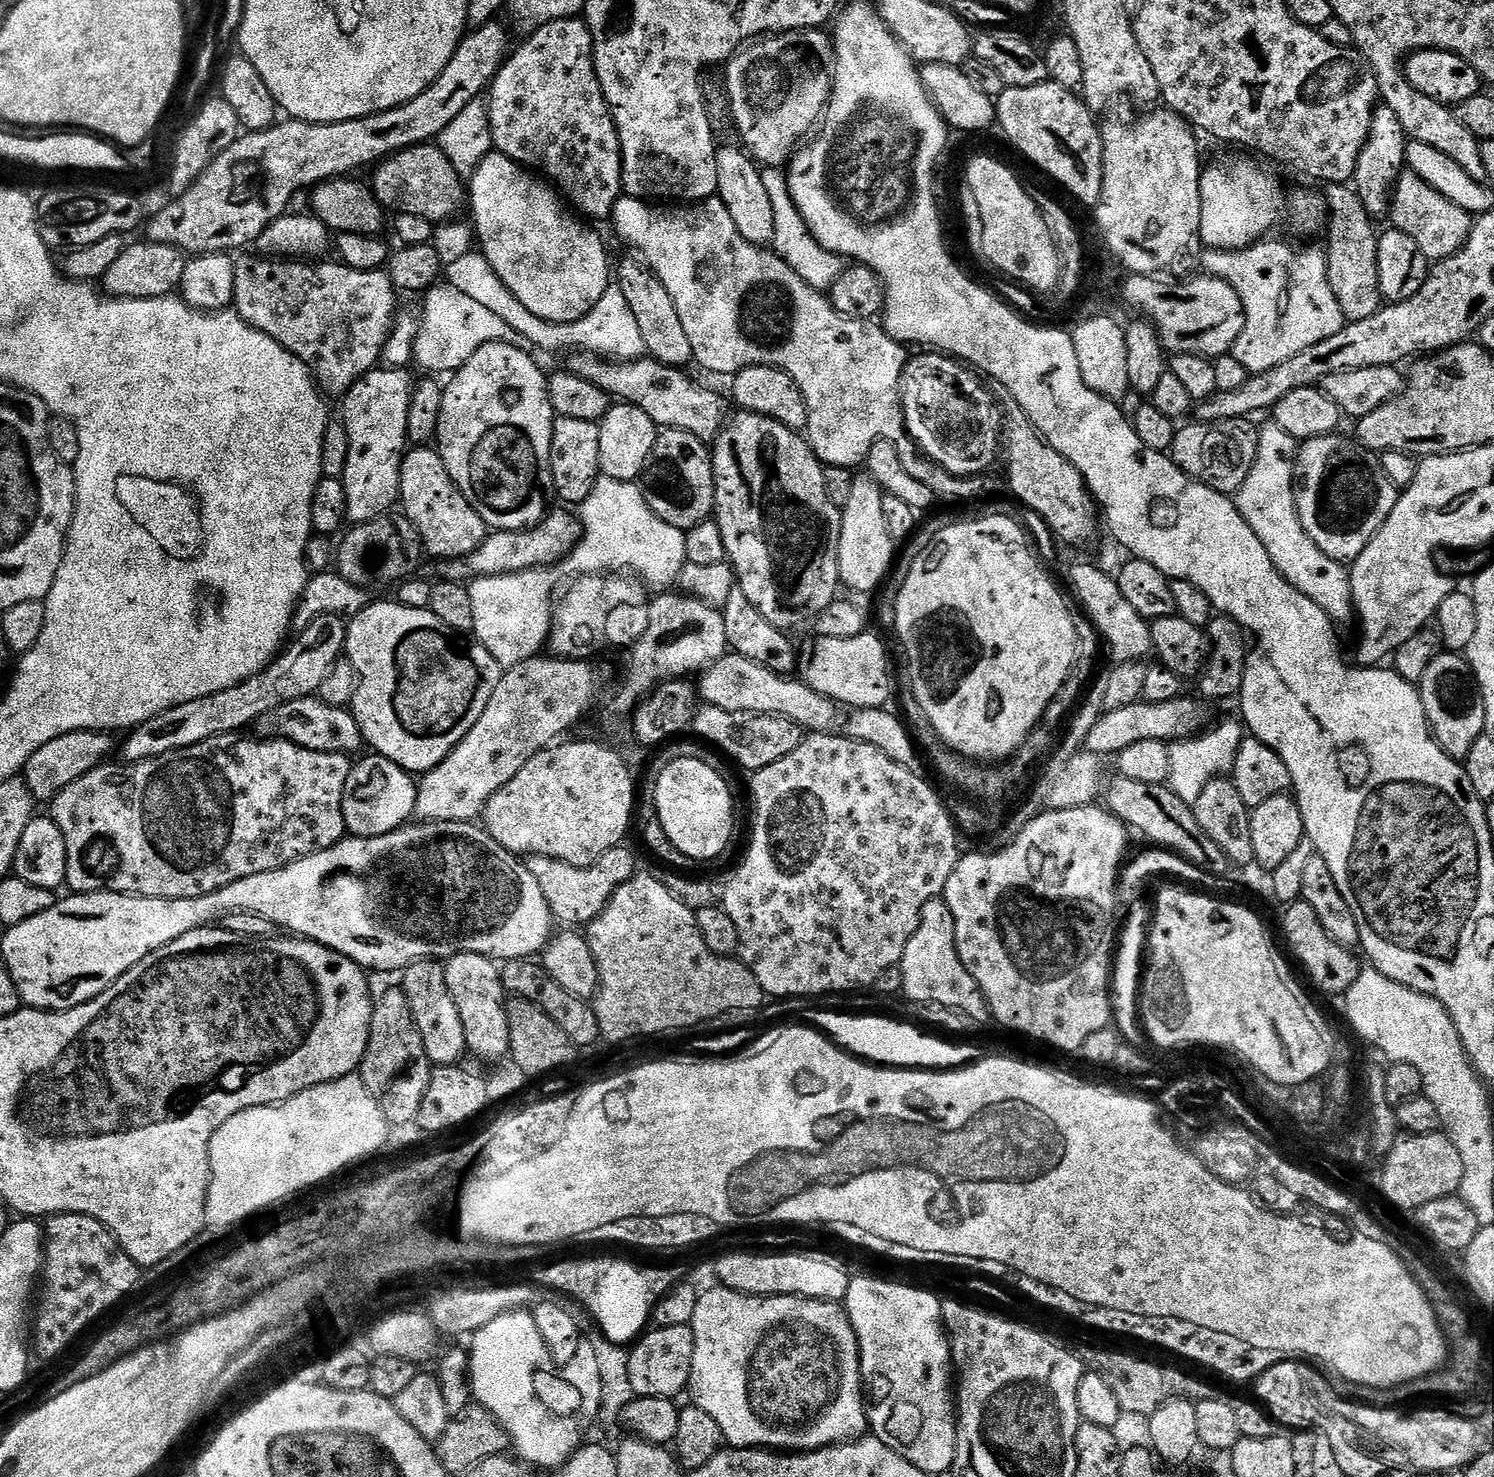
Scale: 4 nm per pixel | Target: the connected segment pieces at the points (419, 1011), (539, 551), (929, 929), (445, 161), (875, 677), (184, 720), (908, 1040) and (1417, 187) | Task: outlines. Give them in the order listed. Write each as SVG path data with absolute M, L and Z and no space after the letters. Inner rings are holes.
M429 958L416 960L403 969L402 987L406 998L410 1002L410 1010L414 1022L418 1026L418 1034L422 1034L422 1046L426 1046L428 1059L436 1066L456 1066L466 1056L466 1030L462 1030L462 1017L458 1015L458 1006L454 1006L454 998L450 998L450 990L446 990L446 974L444 964L439 959Z
M553 507L542 522L533 528L523 528L517 532L489 531L484 537L482 546L474 550L463 560L445 560L439 565L440 576L446 580L463 581L464 572L468 578L477 576L501 576L514 574L531 568L552 568L559 565L576 548L580 541L580 517L567 507Z
M943 898L922 906L920 925L914 930L914 938L910 938L898 966L904 975L902 992L909 1001L940 1000L940 1004L956 1004L956 1008L964 1008L968 1013L972 1013L976 1002L986 1002L982 990L966 966L962 966L962 958L958 958L954 914L950 914L950 906L946 906Z
M429 142L426 144L416 144L413 148L403 148L395 156L388 157L387 160L380 161L375 165L376 172L370 179L372 192L378 198L380 205L392 214L416 215L439 226L451 221L460 211L466 208L466 184L462 177L450 166L450 158L442 154L439 143Z
M871 631L854 638L819 637L812 648L808 669L803 679L818 694L828 696L849 709L883 708L892 696L892 676L888 673L888 652L884 644ZM844 703L844 704L843 704Z
M319 616L310 622L310 626L299 629L300 637L296 641L293 639L264 671L246 678L238 686L230 686L230 690L218 690L213 696L194 698L194 702L174 706L150 718L125 735L128 737L121 748L119 745L118 752L129 764L158 758L186 746L198 746L198 742L206 742L215 736L243 733L247 729L244 727L255 725L262 714L270 714L270 710L278 710L278 706L286 706L286 702L298 702L298 698L317 695L322 682L326 682L336 663L345 655L348 625L349 621L343 616Z
M816 1012L810 1016L804 1016L802 1023L810 1026L810 1030L814 1030L814 1026L826 1026L826 1030L832 1032L840 1044L848 1044L856 1048L856 1056L870 1062L878 1062L878 1064L888 1064L888 1066L936 1064L936 1066L956 1066L959 1070L963 1070L977 1059L975 1050L968 1044L947 1044L936 1036L923 1036L918 1029L911 1028L908 1024L899 1024L896 1020L887 1020L884 1016L839 1016L836 1012Z
M1407 170L1400 173L1393 187L1390 201L1391 216L1391 227L1402 234L1410 234L1418 250L1429 262L1450 258L1459 248L1463 248L1474 223L1469 212L1442 198L1436 190L1426 186L1426 182L1422 182L1416 174Z

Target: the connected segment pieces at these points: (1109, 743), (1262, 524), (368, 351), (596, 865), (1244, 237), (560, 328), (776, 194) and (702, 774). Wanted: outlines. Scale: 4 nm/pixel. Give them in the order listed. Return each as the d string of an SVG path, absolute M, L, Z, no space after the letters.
M1187 696L1162 703L1146 703L1139 700L1119 710L1102 713L1088 733L1084 748L1085 751L1099 756L1106 756L1106 754L1116 756L1121 750L1132 746L1135 742L1175 742L1195 735L1201 729L1199 727L1205 718L1201 706Z
M1268 422L1265 428L1259 429L1259 433L1260 449L1256 455L1256 461L1246 478L1246 482L1242 482L1239 492L1235 493L1234 496L1236 509L1242 514L1242 518L1246 518L1250 530L1254 530L1254 534L1258 534L1258 542L1262 542L1262 546L1266 546L1266 554L1270 554L1270 562L1274 562L1274 566L1284 575L1286 582L1297 588L1302 594L1306 594L1306 598L1310 598L1310 602L1322 606L1322 610L1326 610L1326 614L1333 622L1343 626L1348 619L1353 619L1354 616L1352 577L1349 569L1341 561L1322 554L1322 550L1318 550L1318 546L1312 541L1310 534L1306 534L1306 530L1298 518L1294 464L1290 459L1290 452L1289 456L1287 452L1290 437L1275 422Z
M259 254L239 257L234 278L234 311L248 325L294 354L316 377L321 392L343 397L367 372L381 363L384 348L398 315L398 293L387 271L349 268L343 262L305 262L300 258L265 258Z
M628 846L611 848L598 862L594 862L588 868L570 866L565 860L555 860L545 856L527 857L526 863L530 874L542 886L542 894L550 906L553 917L560 920L564 926L587 926L595 922L602 914L602 910L610 902L610 898L632 876L637 875L636 856L628 849Z
M1246 160L1205 167L1200 173L1200 197L1200 234L1203 247L1208 250L1235 252L1237 248L1249 248L1271 233L1268 231L1283 218L1284 212L1289 226L1300 236L1312 236L1326 224L1324 198L1319 191L1296 192L1287 200L1283 186L1274 177Z
M473 252L459 261L446 266L446 280L455 293L468 298L482 306L489 307L502 321L509 323L518 334L524 334L530 339L533 349L541 348L544 352L568 352L579 350L584 354L601 357L609 362L623 362L625 360L639 360L645 355L642 334L638 330L638 322L634 319L622 290L614 282L609 283L608 289L602 294L599 302L580 320L573 324L553 324L538 318L532 311L527 310L508 287L502 282L493 268L486 262L483 253Z
M764 168L760 177L762 186L766 186L766 194L770 197L770 206L774 209L774 234L770 245L771 251L780 256L782 262L786 262L786 266L790 266L790 270L794 270L794 274L798 274L798 278L802 278L802 282L806 282L806 286L827 293L838 278L838 274L842 274L842 270L846 267L844 257L835 256L830 250L826 250L817 242L814 234L810 234L810 230L790 194L785 173L781 169Z
M677 756L662 770L654 793L654 816L660 821L662 830L666 830L666 838L670 838L670 842L674 842L676 849L686 854L689 861L716 860L727 850L728 843L732 840L732 831L736 828L735 822L732 821L732 788L733 785L724 781L717 770L709 768L698 758Z

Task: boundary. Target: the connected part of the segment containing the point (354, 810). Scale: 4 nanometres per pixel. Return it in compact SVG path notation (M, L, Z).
M368 754L365 760L357 759L354 771L350 778L346 778L346 790L344 791L344 826L351 835L374 838L382 834L390 834L394 830L404 827L416 815L416 790L417 781L413 773L400 768L394 762L390 762L385 756Z

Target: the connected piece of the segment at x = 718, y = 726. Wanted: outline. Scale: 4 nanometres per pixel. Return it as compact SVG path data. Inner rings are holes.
M701 707L696 713L694 721L694 732L696 732L701 741L705 745L711 746L713 749L719 750L733 765L741 764L748 774L762 770L766 766L774 766L774 762L778 762L778 758L786 758L786 754L790 754L802 743L805 733L790 718L785 716L771 716L770 714L758 714L757 712L731 712L730 710L722 710L721 708Z

